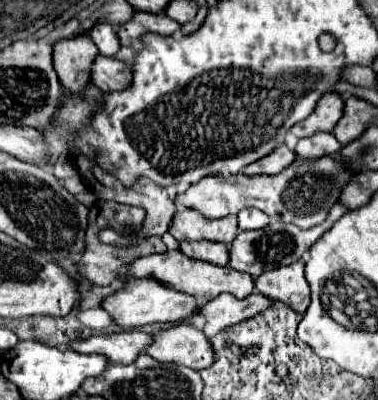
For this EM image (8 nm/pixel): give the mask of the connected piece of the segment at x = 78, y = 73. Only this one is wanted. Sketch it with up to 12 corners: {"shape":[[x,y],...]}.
{"shape":[[88,34],[54,44],[60,84],[74,94],[90,84],[98,48]]}

